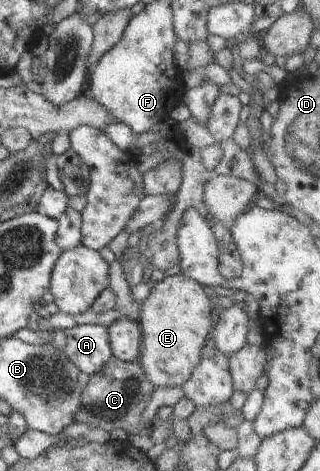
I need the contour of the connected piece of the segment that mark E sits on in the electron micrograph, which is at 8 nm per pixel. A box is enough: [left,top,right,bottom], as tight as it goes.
[139,269,213,389]

